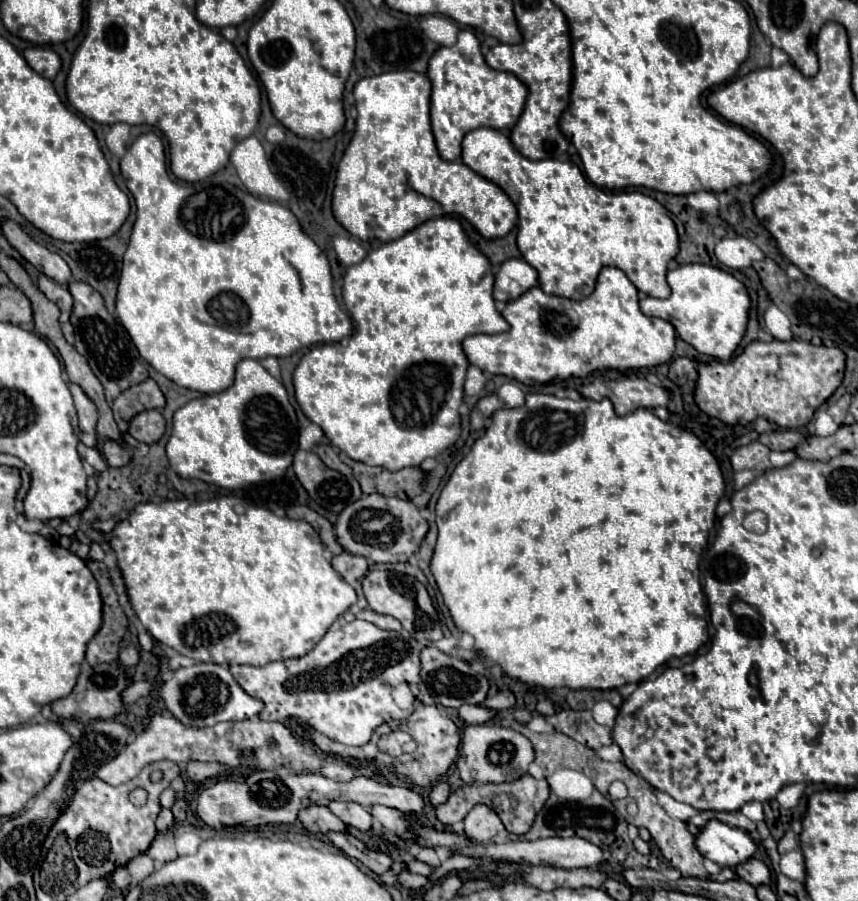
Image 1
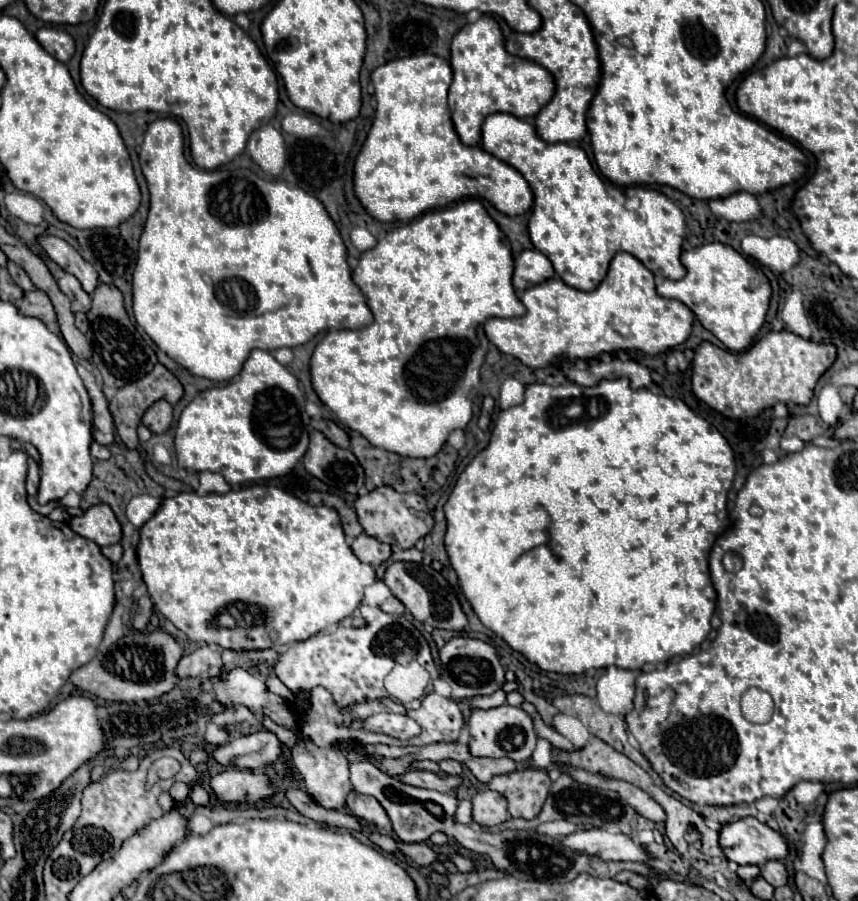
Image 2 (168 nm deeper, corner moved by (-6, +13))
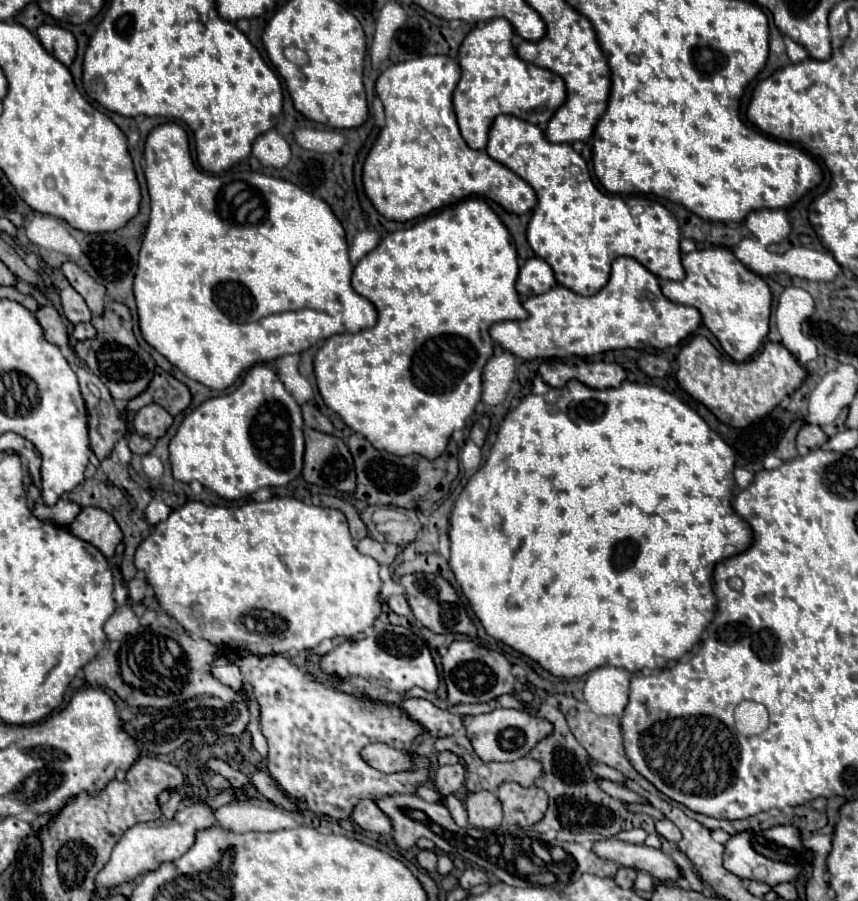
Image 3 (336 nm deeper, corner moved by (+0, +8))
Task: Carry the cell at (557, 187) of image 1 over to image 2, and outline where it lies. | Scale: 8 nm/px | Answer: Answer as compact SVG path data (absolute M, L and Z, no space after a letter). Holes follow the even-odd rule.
M497 112L497 114L491 114L491 116L487 116L487 118L483 120L483 124L481 124L481 146L483 146L485 152L493 154L495 158L499 158L499 160L503 160L505 164L513 166L515 170L519 170L519 172L523 174L523 178L529 182L529 186L531 186L531 190L533 190L533 200L535 200L535 204L533 204L533 214L531 214L529 226L527 226L527 228L529 228L531 242L533 242L533 246L535 246L539 252L543 252L543 254L551 260L551 264L553 264L553 268L555 268L555 274L557 274L567 286L577 288L577 290L595 290L595 288L599 286L599 282L605 278L611 258L613 258L619 250L633 254L633 256L635 256L647 270L651 270L655 276L663 276L663 278L667 278L667 280L681 280L681 278L685 276L685 268L683 268L683 264L679 262L679 256L681 256L681 244L683 244L686 239L687 225L683 212L680 208L677 208L675 202L673 202L671 198L667 198L665 194L655 189L645 188L645 186L615 186L615 184L603 180L603 178L593 170L593 166L591 166L591 162L587 160L587 154L585 154L583 148L579 148L579 146L569 146L569 144L563 144L563 142L561 142L561 144L547 144L547 142L543 142L543 140L537 136L533 124L529 124L529 122L525 122L525 120L519 120L519 118L511 116L511 114L501 114L501 112Z

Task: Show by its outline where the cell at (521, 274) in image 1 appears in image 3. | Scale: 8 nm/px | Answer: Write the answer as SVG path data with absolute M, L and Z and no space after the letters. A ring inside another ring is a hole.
M533 257L519 271L517 291L523 297L533 297L533 295L547 293L555 283L557 281L555 281L555 275L553 275L553 269L549 267L549 263L539 257Z

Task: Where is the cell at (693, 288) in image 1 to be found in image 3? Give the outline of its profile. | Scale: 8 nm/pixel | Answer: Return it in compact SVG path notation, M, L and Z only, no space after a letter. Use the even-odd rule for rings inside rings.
M711 247L683 255L687 277L683 281L665 281L663 295L675 303L697 307L707 329L719 339L723 351L735 361L747 361L769 333L771 291L767 283L749 271L729 249Z

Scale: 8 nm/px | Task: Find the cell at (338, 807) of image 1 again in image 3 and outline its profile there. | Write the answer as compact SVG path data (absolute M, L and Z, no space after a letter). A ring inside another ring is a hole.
M363 799L355 811L353 811L353 821L365 829L365 831L371 831L371 833L391 833L393 831L393 825L391 825L391 819L377 807L375 801L369 801L369 799Z

